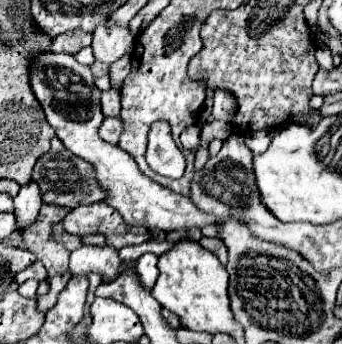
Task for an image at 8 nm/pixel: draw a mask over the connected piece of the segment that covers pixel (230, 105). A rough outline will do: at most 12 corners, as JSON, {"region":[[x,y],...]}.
{"region":[[214,90],[212,116],[230,122],[236,100],[230,92]]}

